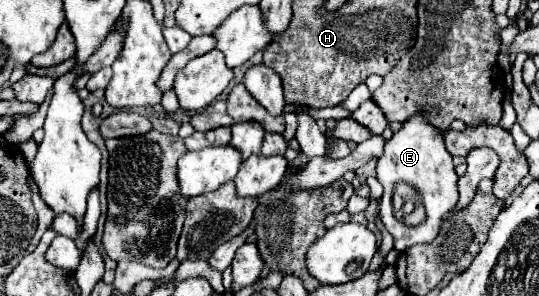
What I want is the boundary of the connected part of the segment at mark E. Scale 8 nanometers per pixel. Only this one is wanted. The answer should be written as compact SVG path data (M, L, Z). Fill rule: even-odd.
M416 114L402 122L402 128L392 134L392 138L384 144L384 154L378 158L376 164L376 178L384 186L382 202L380 202L380 220L388 228L388 232L394 238L394 250L404 252L408 246L414 246L418 242L432 242L434 236L438 236L442 218L454 210L454 204L458 202L458 190L456 190L456 172L452 164L452 156L448 154L444 146L442 132L424 120L424 116ZM398 180L404 180L416 188L416 192L422 198L426 220L420 226L406 226L404 222L396 220L392 214L392 194L394 184Z

